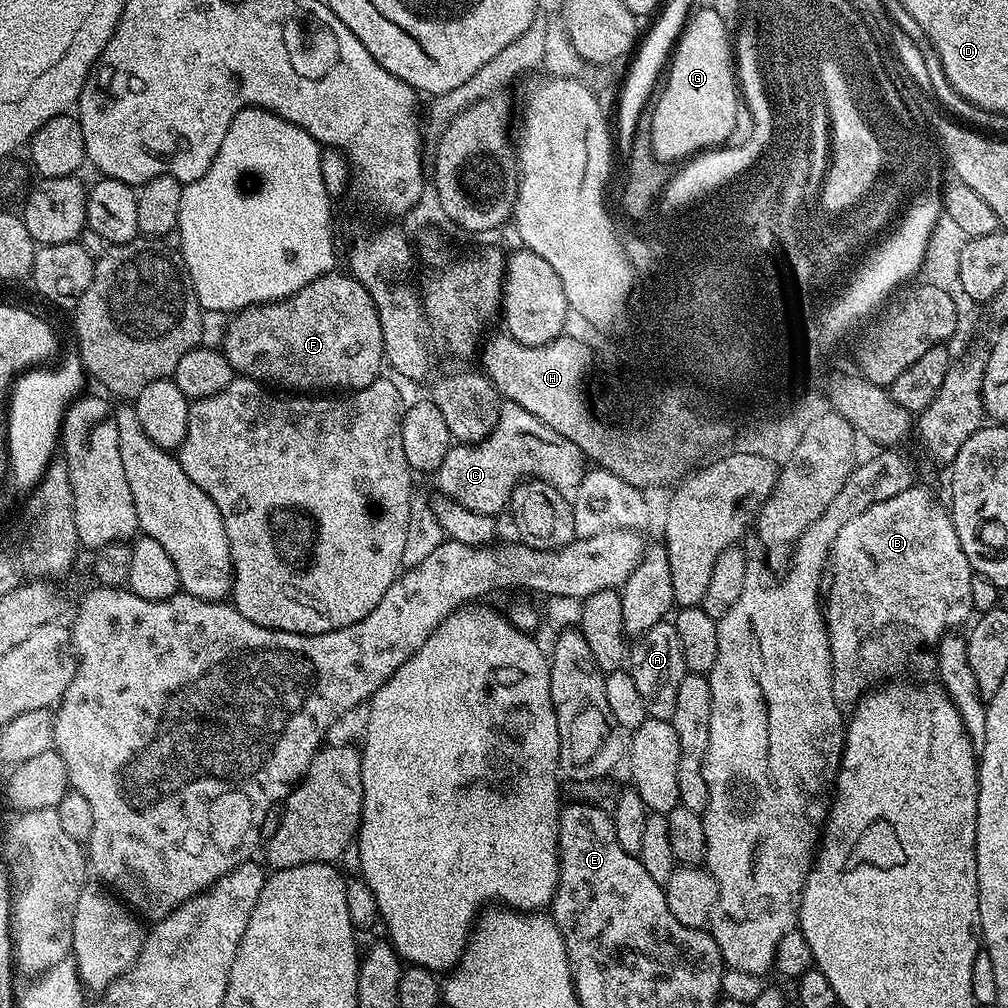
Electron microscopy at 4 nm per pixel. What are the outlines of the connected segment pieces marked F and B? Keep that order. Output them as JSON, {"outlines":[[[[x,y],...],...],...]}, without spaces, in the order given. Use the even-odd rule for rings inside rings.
{"outlines":[[[[333,270],[327,272],[324,276],[314,278],[314,282],[302,286],[302,290],[298,290],[292,296],[287,296],[284,300],[271,300],[268,304],[250,304],[248,307],[240,309],[229,320],[232,321],[229,322],[228,329],[224,332],[222,351],[224,357],[230,362],[233,373],[243,374],[247,379],[258,380],[268,386],[285,384],[288,387],[285,389],[299,390],[304,394],[315,393],[312,392],[315,388],[348,388],[344,390],[353,393],[360,388],[370,386],[375,380],[381,379],[382,372],[380,372],[380,367],[383,369],[386,361],[384,359],[384,335],[382,334],[382,326],[378,322],[378,310],[374,306],[374,298],[370,298],[366,286],[362,286],[362,282],[358,282],[347,271]]],[[[913,486],[902,494],[894,494],[894,498],[886,498],[886,502],[878,502],[870,506],[870,510],[862,510],[850,522],[838,530],[838,538],[832,547],[830,557],[830,576],[832,572],[832,585],[826,588],[826,619],[828,622],[828,641],[830,642],[830,654],[832,655],[832,685],[834,686],[834,698],[841,706],[855,706],[863,696],[873,688],[883,685],[889,679],[895,668],[904,668],[908,663],[916,664],[920,660],[920,648],[935,649],[940,641],[950,630],[956,630],[959,624],[967,625],[973,615],[972,595],[970,586],[974,575],[970,562],[966,558],[966,550],[962,550],[962,542],[958,542],[958,534],[954,530],[949,509],[944,508],[924,488]]]]}

